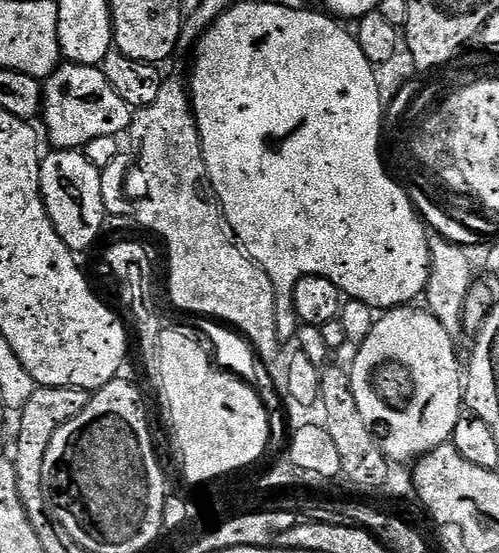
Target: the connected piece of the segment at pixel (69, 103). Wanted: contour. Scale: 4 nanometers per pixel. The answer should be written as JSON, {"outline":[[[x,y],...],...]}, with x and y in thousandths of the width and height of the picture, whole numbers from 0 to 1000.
{"outline":[[[138,112],[110,123],[90,146],[80,210],[92,215],[102,262],[116,271],[164,271],[186,251],[242,248],[265,222],[265,197],[224,163],[202,121]]]}

